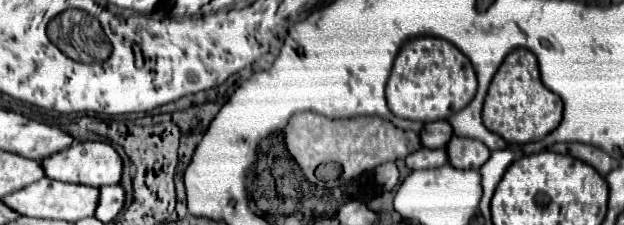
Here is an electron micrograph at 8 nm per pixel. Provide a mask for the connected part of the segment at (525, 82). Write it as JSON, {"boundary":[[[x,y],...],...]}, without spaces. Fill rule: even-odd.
{"boundary":[[[518,48],[506,56],[496,72],[484,100],[482,120],[490,132],[502,136],[508,144],[528,144],[550,134],[562,120],[562,110],[560,96],[550,92],[540,80],[536,56],[530,50]]]}

